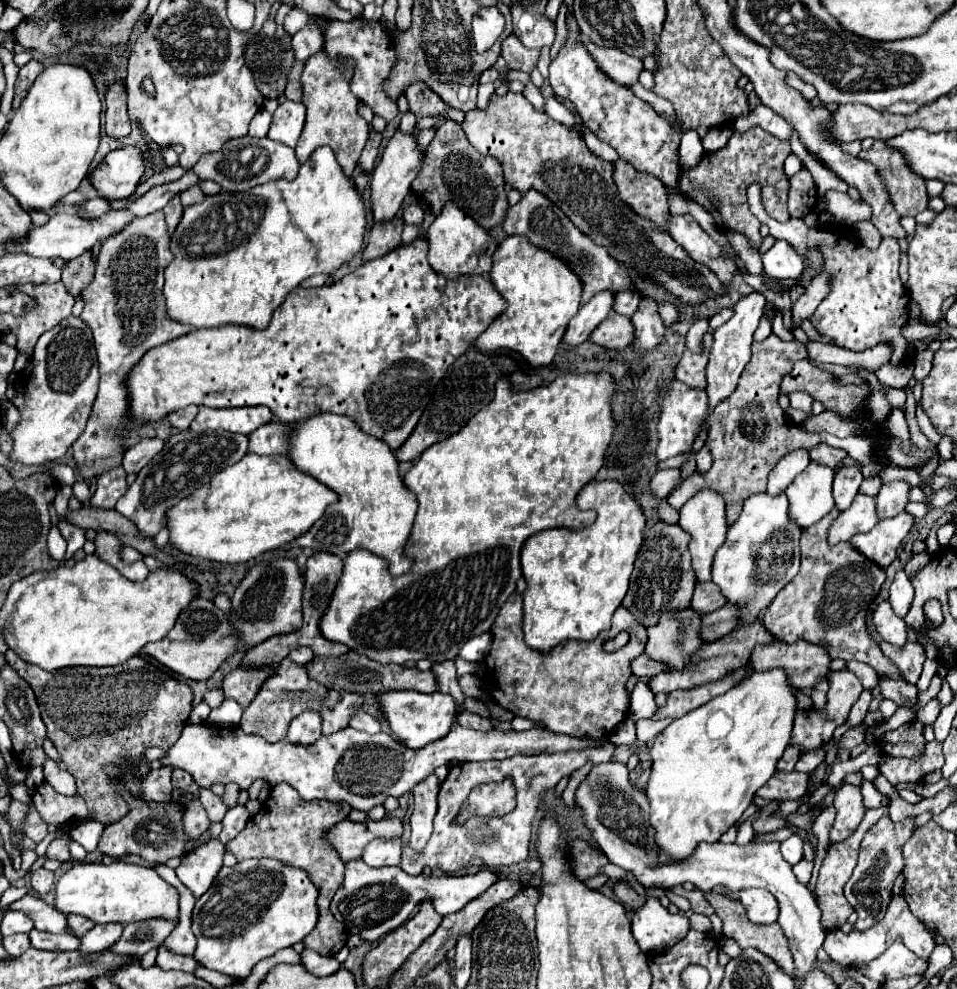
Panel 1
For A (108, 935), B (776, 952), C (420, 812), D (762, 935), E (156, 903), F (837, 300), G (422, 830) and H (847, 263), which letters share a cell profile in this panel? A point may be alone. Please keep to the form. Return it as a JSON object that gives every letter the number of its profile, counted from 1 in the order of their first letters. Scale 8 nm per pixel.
{"A":1,"B":2,"C":3,"D":2,"E":4,"F":5,"G":3,"H":5}

